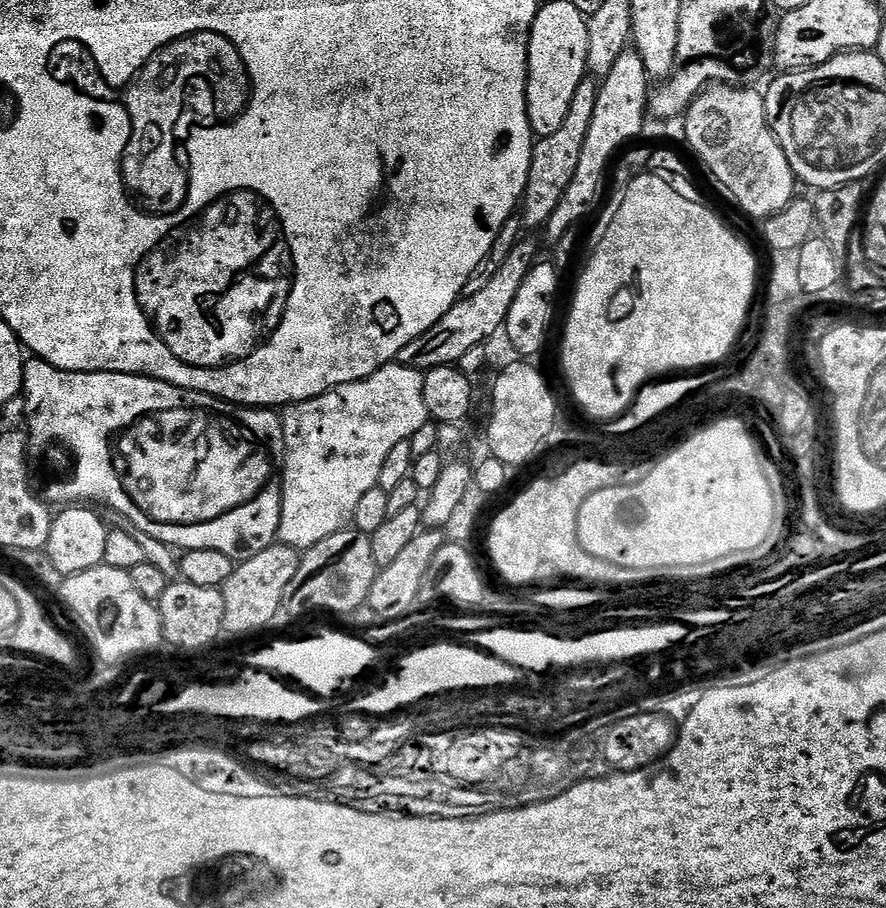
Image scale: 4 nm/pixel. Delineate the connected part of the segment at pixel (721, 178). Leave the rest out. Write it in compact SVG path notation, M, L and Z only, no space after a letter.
M714 84L704 89L683 117L684 136L708 172L748 216L778 214L797 195L798 181L766 118L764 97L755 87Z

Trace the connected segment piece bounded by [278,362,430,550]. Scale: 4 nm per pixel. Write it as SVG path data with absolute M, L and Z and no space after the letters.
M399 362L384 364L374 374L362 378L358 382L340 384L337 388L331 388L323 392L321 396L315 396L309 400L303 400L297 404L289 404L283 409L280 421L284 431L284 463L282 465L282 477L284 485L279 485L279 492L282 494L282 518L280 519L279 543L290 546L297 550L313 548L322 538L330 538L330 534L338 534L345 531L352 524L352 515L358 506L358 501L366 495L366 490L377 487L382 474L382 465L398 442L406 442L422 429L422 426L430 420L426 410L426 398L422 398L422 386L424 385L424 373L419 368L411 368Z

